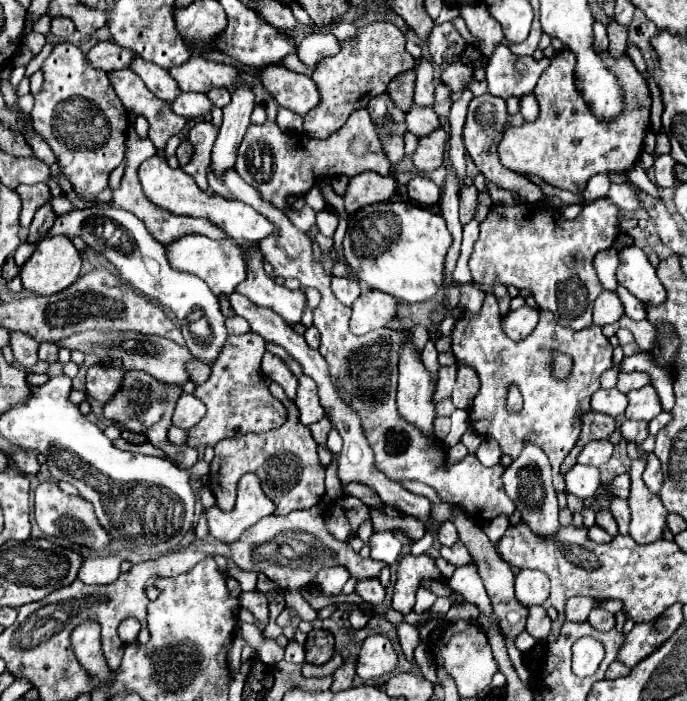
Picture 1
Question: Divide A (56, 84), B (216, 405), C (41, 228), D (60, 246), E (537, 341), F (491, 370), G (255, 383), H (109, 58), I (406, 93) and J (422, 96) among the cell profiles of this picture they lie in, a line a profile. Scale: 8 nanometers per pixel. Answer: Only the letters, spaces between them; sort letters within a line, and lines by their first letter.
A
B G
C
D
E F
H
I
J

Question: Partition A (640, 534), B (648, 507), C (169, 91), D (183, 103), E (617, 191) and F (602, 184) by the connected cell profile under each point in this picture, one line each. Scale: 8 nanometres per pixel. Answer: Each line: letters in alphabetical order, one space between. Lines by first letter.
A B
C
D
E
F

